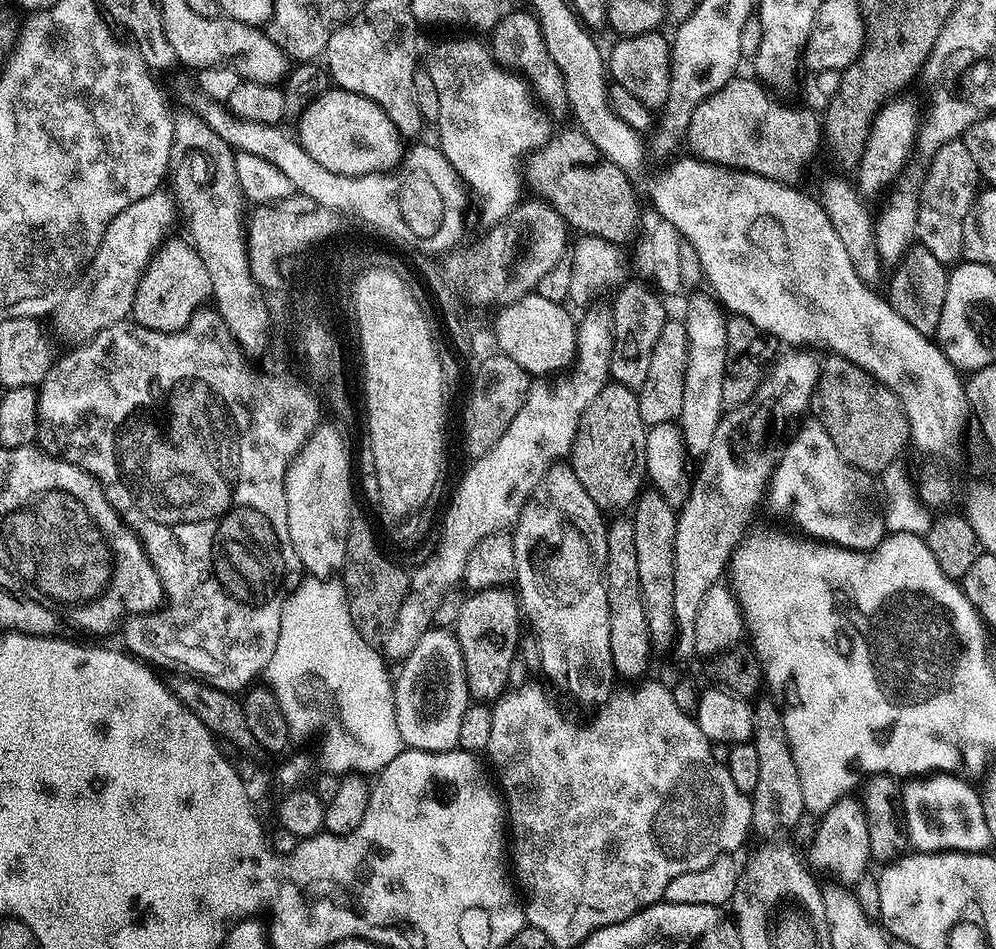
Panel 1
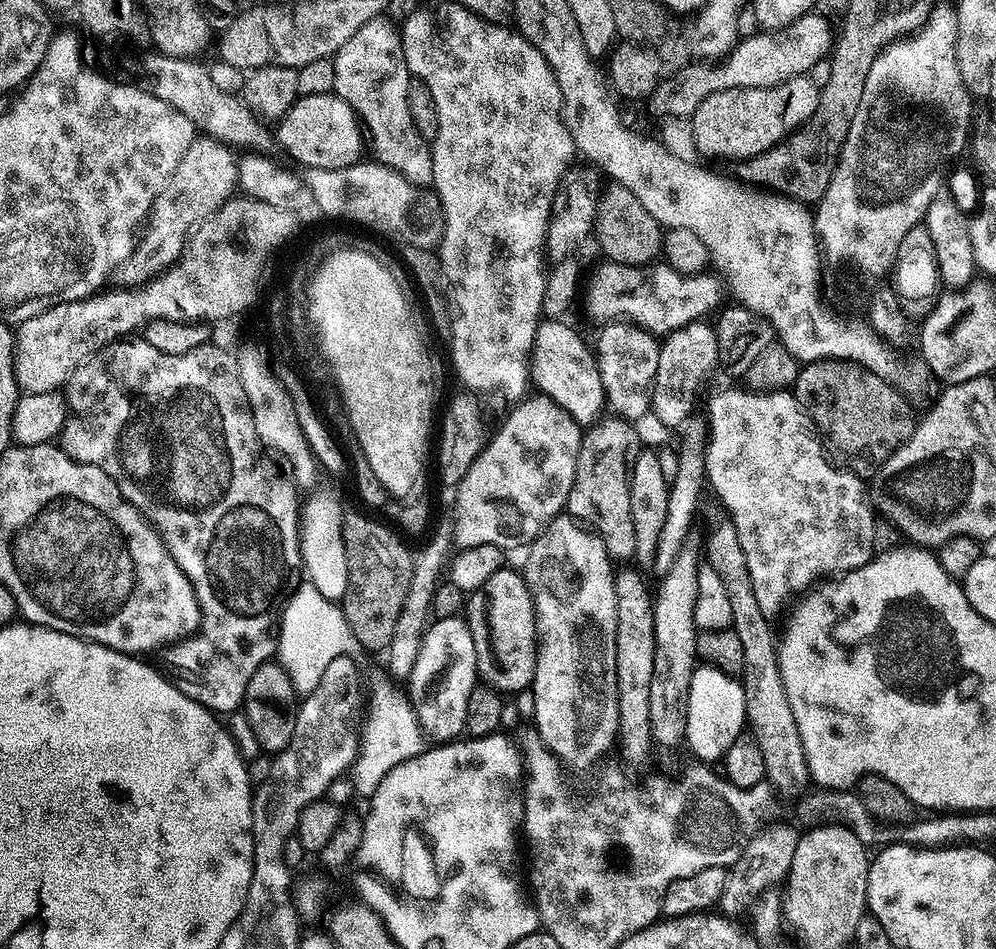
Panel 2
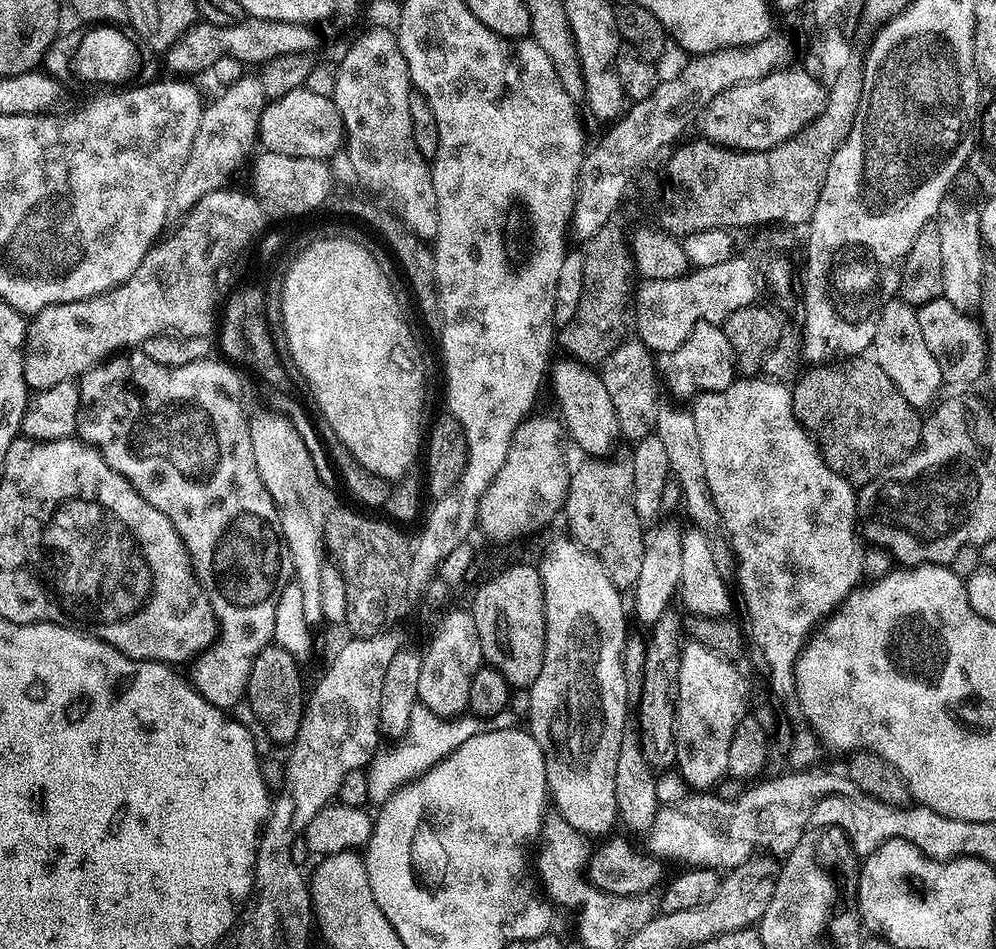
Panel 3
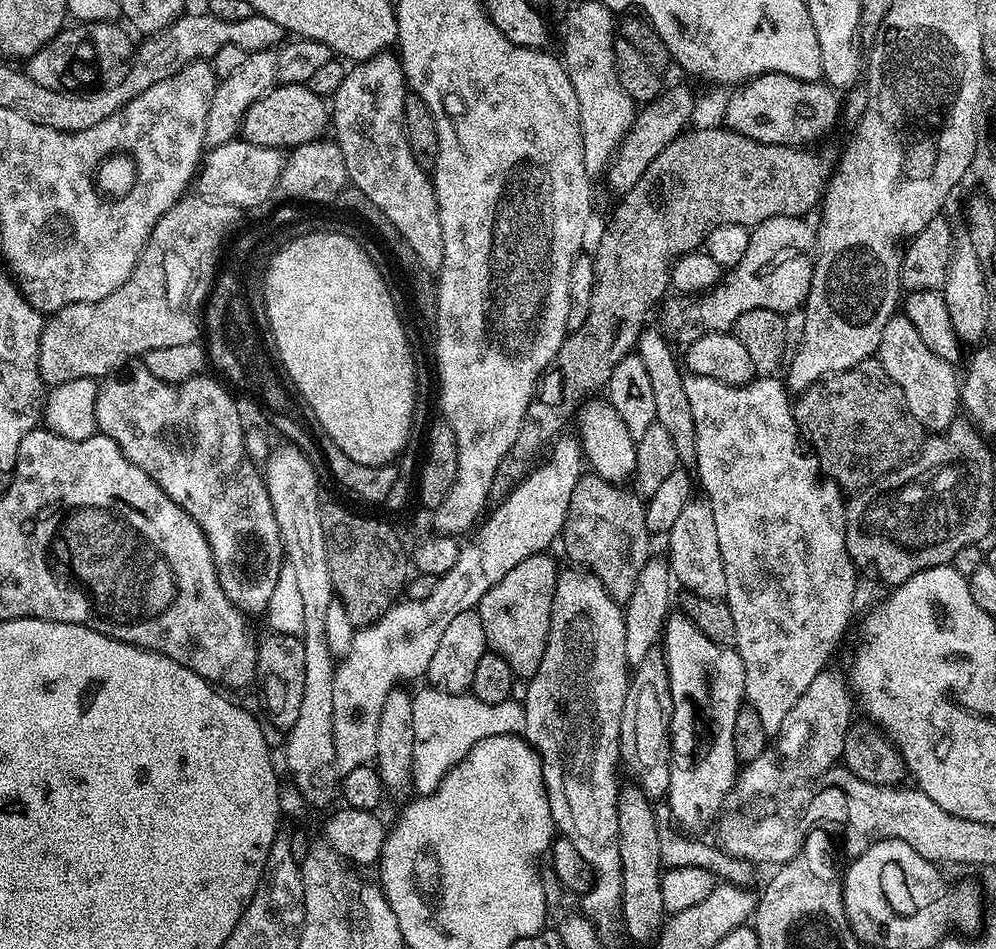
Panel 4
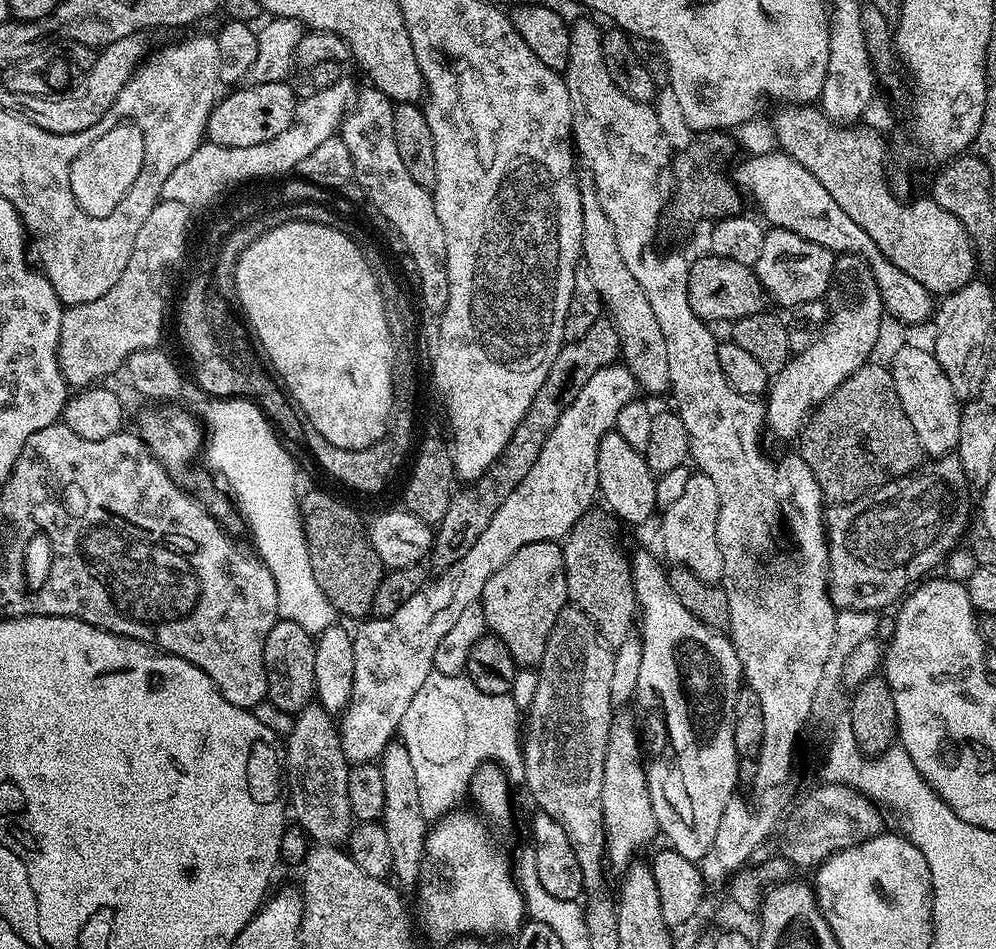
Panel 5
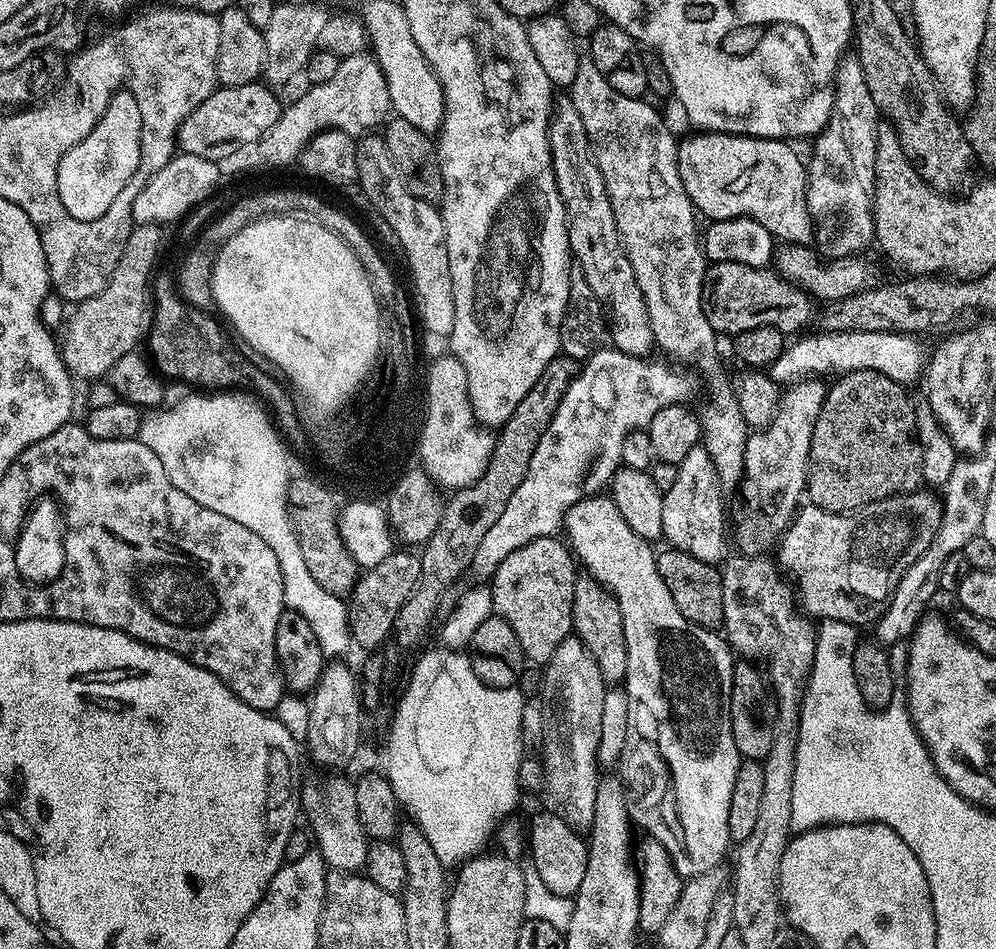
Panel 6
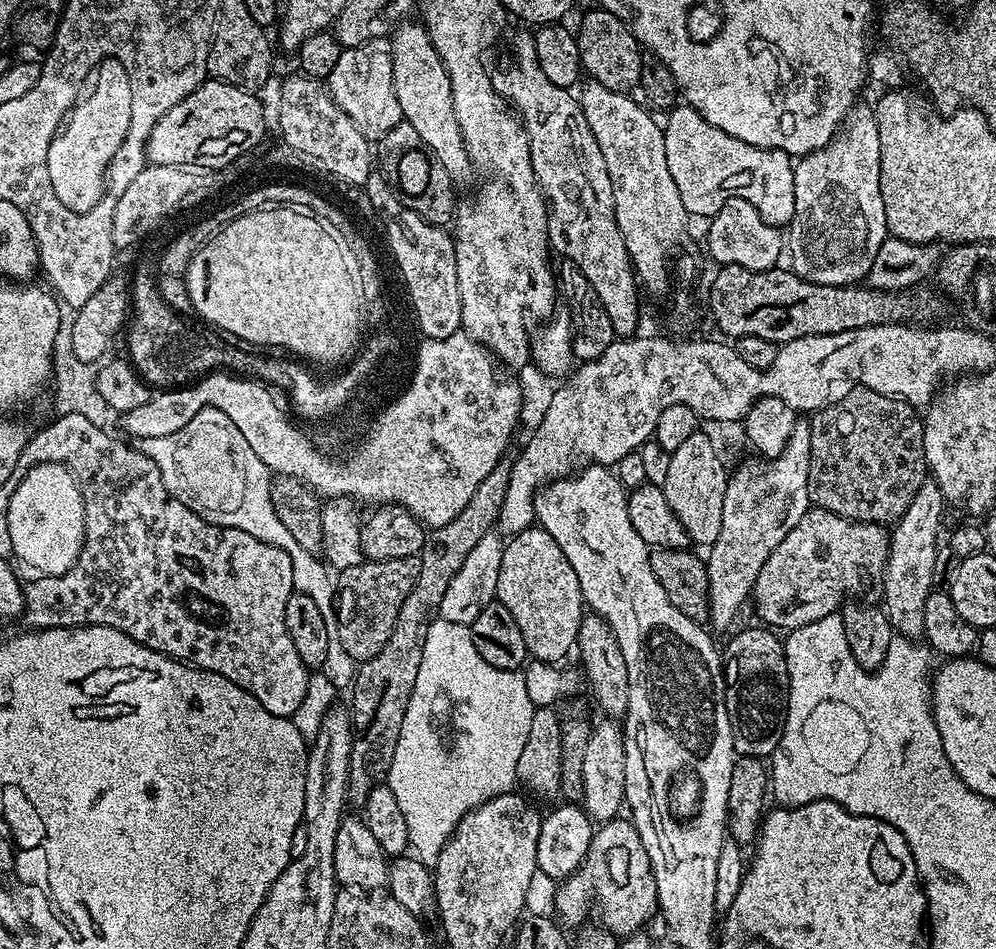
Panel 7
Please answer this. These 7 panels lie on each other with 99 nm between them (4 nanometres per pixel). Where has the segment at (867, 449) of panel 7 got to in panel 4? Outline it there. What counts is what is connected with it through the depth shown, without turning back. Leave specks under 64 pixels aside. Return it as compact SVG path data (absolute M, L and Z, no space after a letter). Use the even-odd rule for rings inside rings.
M876 358L863 360L844 372L836 372L816 384L811 384L805 392L795 397L794 411L803 439L812 443L811 451L818 461L821 473L827 479L835 480L836 485L848 494L868 488L880 477L911 461L926 436L918 418L910 414L910 406L906 406L906 398L898 382L894 382L894 378L886 374L886 370Z

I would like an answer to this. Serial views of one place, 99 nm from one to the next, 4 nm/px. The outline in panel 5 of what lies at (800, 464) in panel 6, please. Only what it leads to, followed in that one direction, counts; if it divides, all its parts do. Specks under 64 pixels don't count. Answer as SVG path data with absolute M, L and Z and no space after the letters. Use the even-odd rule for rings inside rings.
M855 254L837 259L834 279L826 297L828 320L820 336L806 350L795 353L769 383L766 393L766 428L780 440L795 441L804 431L816 407L854 370L869 363L872 351L880 340L880 323L886 320L882 294L872 277L872 271Z

